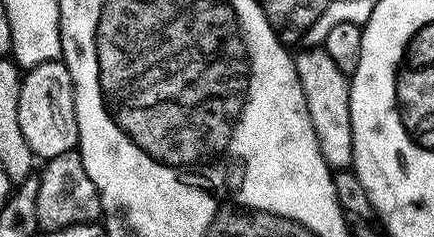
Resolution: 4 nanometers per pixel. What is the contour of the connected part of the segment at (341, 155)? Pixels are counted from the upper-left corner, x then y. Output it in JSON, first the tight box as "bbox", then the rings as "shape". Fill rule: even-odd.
{"bbox":[295,49,354,172],"shape":[[[306,49],[306,52],[295,58],[296,73],[300,77],[300,85],[304,89],[304,97],[308,101],[308,113],[312,117],[312,125],[316,129],[316,137],[320,141],[320,153],[324,153],[324,161],[335,172],[349,172],[354,165],[354,134],[352,133],[352,105],[350,104],[351,80],[332,61],[332,57],[324,49]]]}

